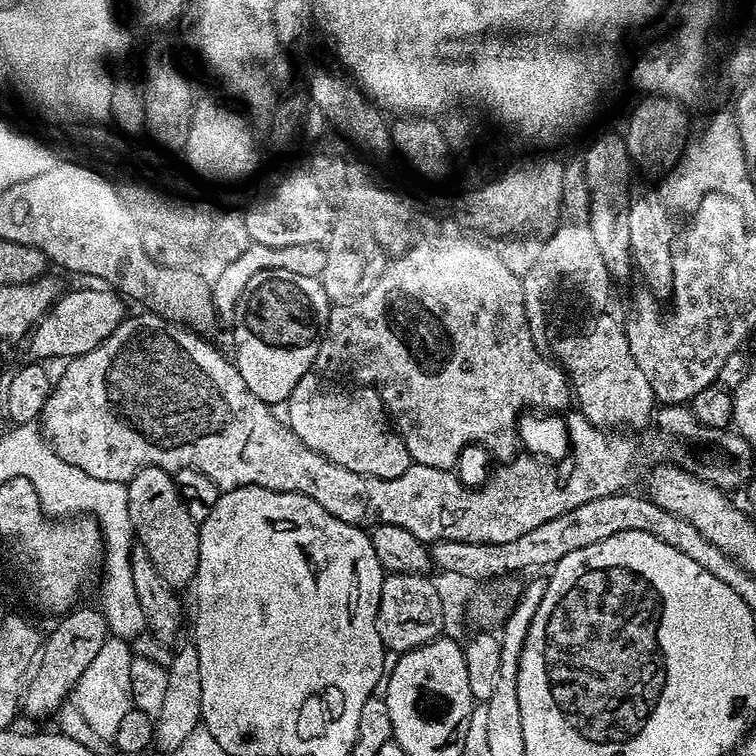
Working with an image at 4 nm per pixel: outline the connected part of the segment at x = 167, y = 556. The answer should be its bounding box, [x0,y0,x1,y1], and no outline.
[127,468,200,590]

